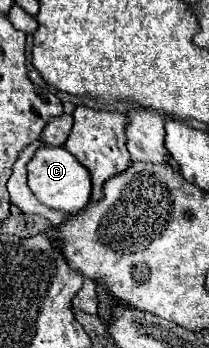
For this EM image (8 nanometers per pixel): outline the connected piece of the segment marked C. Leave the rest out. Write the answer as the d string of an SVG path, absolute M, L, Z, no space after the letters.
M40 146L34 158L28 162L28 186L32 194L48 208L76 214L84 210L90 202L92 186L90 186L90 172L84 168L66 148L62 146Z

